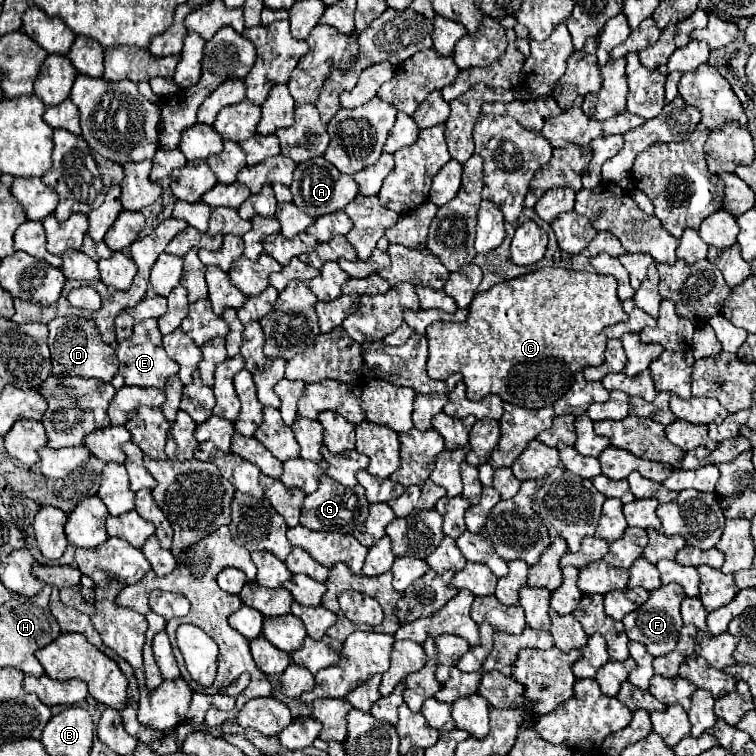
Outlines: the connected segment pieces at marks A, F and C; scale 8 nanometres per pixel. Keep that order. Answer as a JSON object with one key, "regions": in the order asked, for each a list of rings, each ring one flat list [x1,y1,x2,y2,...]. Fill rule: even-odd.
{"regions":[[[322,156,304,160,296,166,294,170,294,182,290,184,290,192,294,196,294,204,304,210,308,216,318,218,322,214,332,214,342,210,350,200,354,200,354,196,358,194,358,184,352,176,342,174,340,170,336,170,330,162,326,162]],[[666,584,666,586,660,586,658,590,650,592,650,598,646,600,646,604,642,604,642,608,636,608,634,612,624,616,622,624,624,624,626,636,634,642,642,642,652,656,664,656,664,654,672,652,674,646,678,644,680,630,684,626,682,618,680,618,680,604,684,598,686,598,686,594,680,584]],[[540,268,510,282,496,284,486,292,476,292,464,322,430,324,426,328,426,338,430,344,428,376,434,380,444,380,454,372,460,372,468,388,466,394,474,402,488,394,498,394,504,402,522,408,552,406,570,390,576,372,580,372,584,366,602,364,608,340,602,336,602,330,622,320,626,320,626,312,616,296,614,276,566,268]]]}

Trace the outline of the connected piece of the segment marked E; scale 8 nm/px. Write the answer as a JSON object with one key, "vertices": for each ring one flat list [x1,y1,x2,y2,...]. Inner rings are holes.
{"vertices":[[146,320,146,322,140,322,134,326,134,334,130,338,126,338,122,342,122,352,124,354,120,358,120,370,118,374,124,376,126,384,128,386,140,386,140,388,158,388,158,390,164,390,166,386,166,380,174,374,178,374,178,364,174,360,168,358,166,350,162,348,162,334,158,330,158,324,156,320]]}

